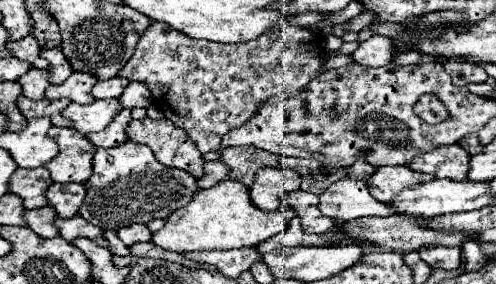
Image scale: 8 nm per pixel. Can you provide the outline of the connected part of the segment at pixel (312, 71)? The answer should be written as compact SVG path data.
M152 23L150 29L140 37L132 59L120 69L118 77L128 81L140 81L148 87L152 101L158 109L162 109L164 117L170 119L176 127L184 129L192 143L198 147L200 153L220 151L222 135L230 129L244 125L256 107L270 99L272 95L294 97L298 95L322 67L320 55L324 51L322 37L318 31L310 31L306 27L286 27L282 31L266 31L254 41L246 43L214 43L204 39L190 39L184 33L176 33L170 25Z

